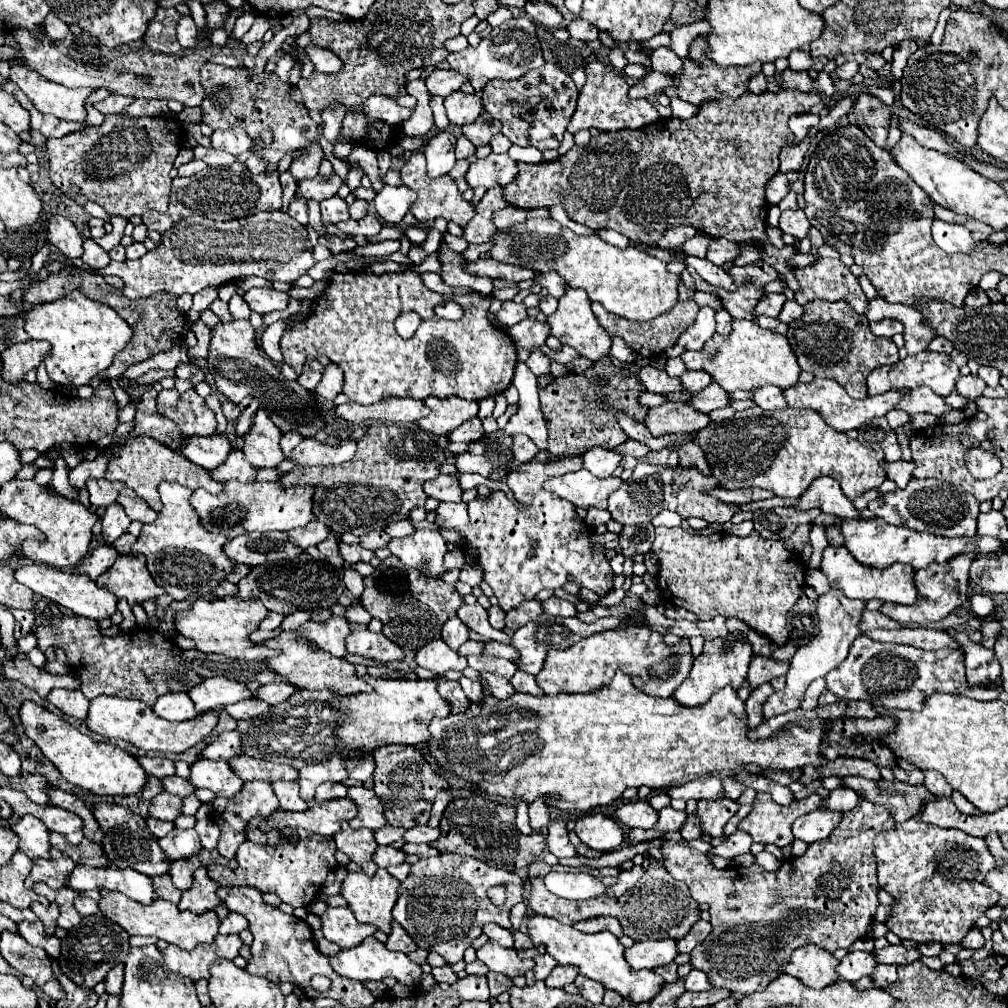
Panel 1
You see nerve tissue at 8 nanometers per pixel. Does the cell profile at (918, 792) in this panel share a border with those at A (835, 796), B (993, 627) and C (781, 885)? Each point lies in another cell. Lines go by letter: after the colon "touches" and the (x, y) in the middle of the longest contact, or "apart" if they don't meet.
A: touches (854, 791)
B: apart
C: touches (882, 807)

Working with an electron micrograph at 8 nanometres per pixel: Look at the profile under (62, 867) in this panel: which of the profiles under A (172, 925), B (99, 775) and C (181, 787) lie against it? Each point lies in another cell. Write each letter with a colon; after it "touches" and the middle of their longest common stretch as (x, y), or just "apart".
A: apart
B: apart
C: apart

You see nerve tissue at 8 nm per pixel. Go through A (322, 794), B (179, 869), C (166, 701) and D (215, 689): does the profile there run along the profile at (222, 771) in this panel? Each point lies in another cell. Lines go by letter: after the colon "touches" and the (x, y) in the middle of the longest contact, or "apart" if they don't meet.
A: apart
B: apart
C: apart
D: apart

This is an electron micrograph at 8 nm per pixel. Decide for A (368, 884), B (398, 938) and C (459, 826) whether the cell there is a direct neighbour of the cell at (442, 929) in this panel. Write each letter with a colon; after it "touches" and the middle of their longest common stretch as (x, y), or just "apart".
A: touches (395, 901)
B: touches (407, 932)
C: touches (482, 861)

